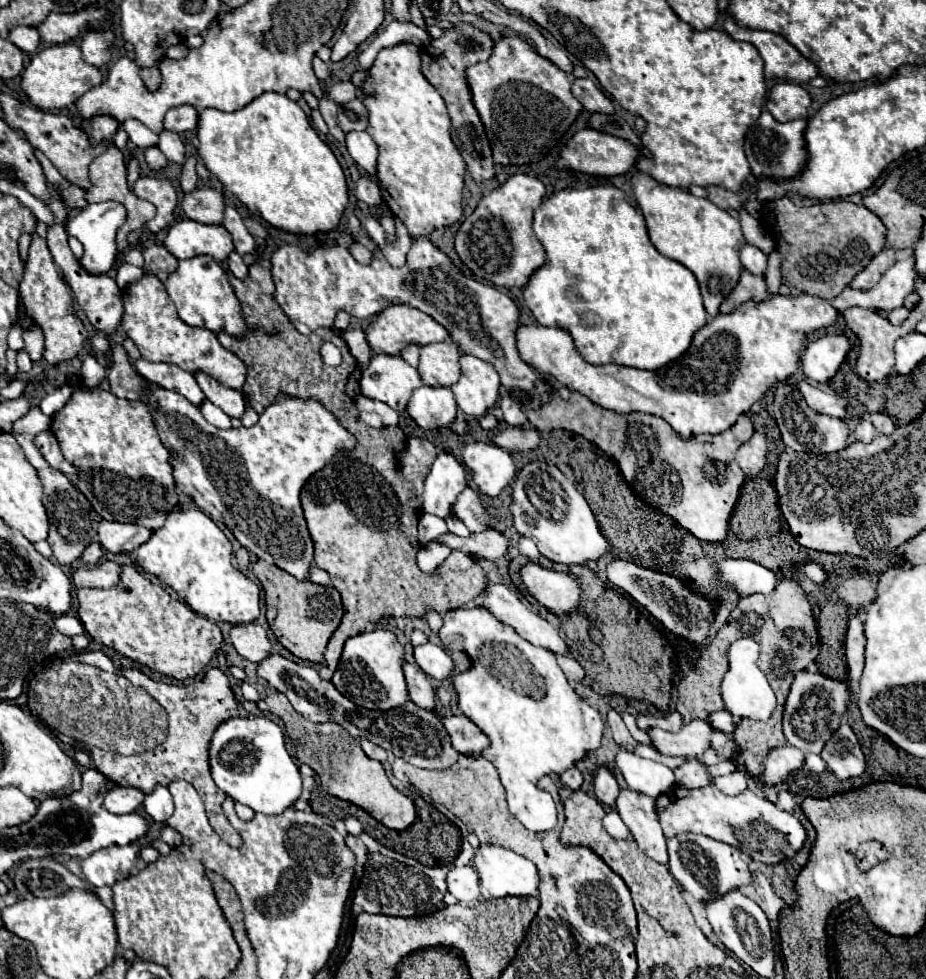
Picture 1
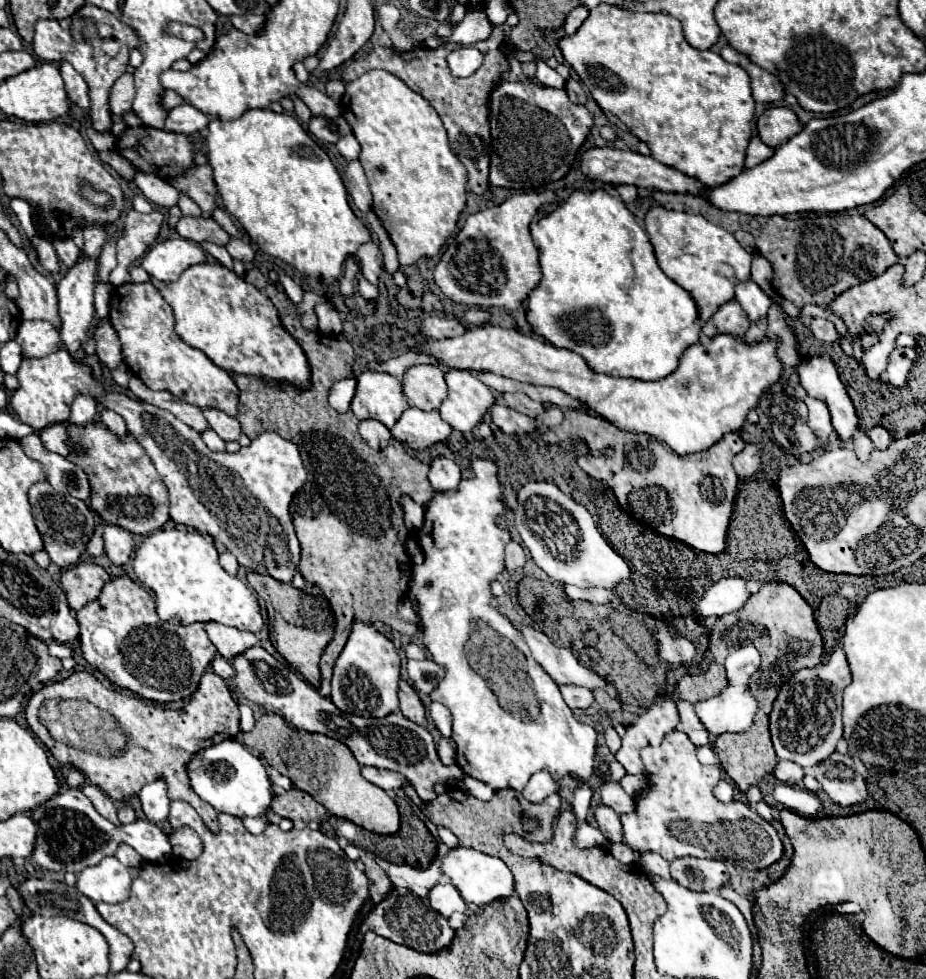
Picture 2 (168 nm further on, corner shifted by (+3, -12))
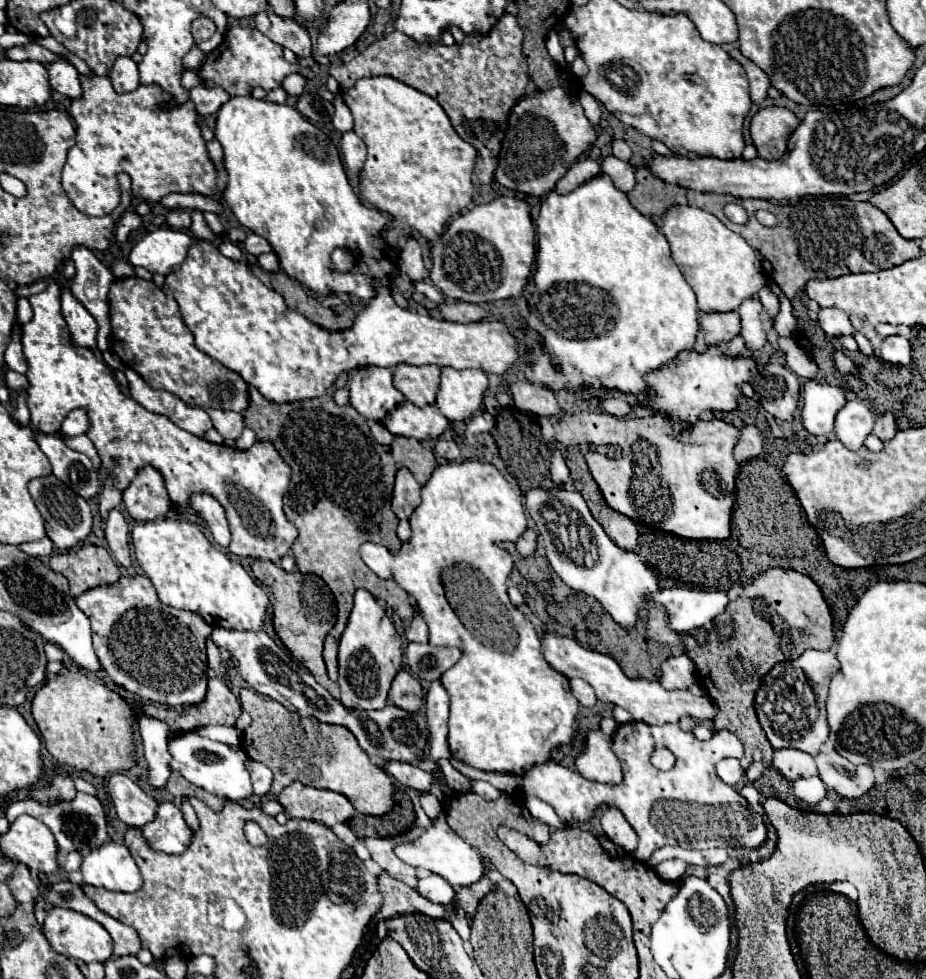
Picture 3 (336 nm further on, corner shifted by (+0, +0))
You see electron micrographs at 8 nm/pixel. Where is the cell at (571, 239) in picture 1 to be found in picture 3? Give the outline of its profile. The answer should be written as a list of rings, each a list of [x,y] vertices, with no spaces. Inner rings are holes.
[[[598,175],[592,181],[580,185],[578,189],[574,189],[568,195],[558,195],[556,191],[552,191],[540,207],[540,215],[536,221],[536,235],[538,235],[538,253],[536,253],[536,269],[534,269],[534,283],[536,283],[536,295],[534,295],[534,309],[532,315],[538,321],[530,321],[528,325],[532,329],[536,329],[542,337],[544,343],[548,345],[548,351],[552,357],[530,357],[530,367],[526,371],[526,375],[536,381],[542,383],[550,389],[568,389],[568,391],[576,391],[576,387],[580,385],[590,385],[590,387],[606,387],[606,389],[618,389],[624,393],[644,393],[646,391],[646,383],[642,379],[644,373],[652,371],[652,369],[660,369],[662,365],[666,365],[670,359],[674,359],[680,351],[694,347],[696,335],[698,335],[698,305],[696,305],[696,295],[692,291],[692,287],[686,283],[684,275],[680,273],[680,269],[676,267],[676,263],[670,257],[670,247],[666,237],[658,231],[658,227],[652,223],[650,217],[646,217],[634,209],[630,205],[628,197],[624,191],[616,189],[612,179],[608,175]]]

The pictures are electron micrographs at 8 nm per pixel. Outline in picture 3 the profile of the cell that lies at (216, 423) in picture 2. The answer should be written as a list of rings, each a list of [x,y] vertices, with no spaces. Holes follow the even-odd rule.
[[[210,409],[208,411],[214,427],[224,439],[238,439],[244,429],[244,417],[236,411],[222,411],[222,409]]]

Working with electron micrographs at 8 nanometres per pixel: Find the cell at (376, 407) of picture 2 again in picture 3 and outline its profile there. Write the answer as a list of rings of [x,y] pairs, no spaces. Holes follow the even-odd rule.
[[[358,367],[350,375],[348,391],[352,407],[372,421],[384,421],[404,401],[404,395],[392,383],[392,369],[388,367]]]

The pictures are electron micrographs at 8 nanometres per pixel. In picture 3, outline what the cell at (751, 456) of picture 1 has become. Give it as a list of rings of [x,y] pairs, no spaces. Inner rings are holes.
[[[754,425],[744,427],[740,433],[742,435],[734,447],[734,457],[738,463],[744,463],[762,453],[762,433]]]

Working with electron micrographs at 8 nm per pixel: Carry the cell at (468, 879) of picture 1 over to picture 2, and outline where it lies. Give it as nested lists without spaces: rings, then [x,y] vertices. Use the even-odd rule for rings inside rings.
[[[437,883],[431,891],[429,891],[429,903],[431,907],[441,913],[443,917],[449,917],[455,911],[465,911],[465,901],[461,899],[459,891],[455,891],[455,887],[451,887],[451,883]]]

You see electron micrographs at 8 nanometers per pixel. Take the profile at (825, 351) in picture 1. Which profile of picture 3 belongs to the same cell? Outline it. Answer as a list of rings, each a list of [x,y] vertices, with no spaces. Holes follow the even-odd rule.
[[[848,399],[836,415],[836,437],[852,451],[860,449],[872,433],[872,413],[860,399]]]

